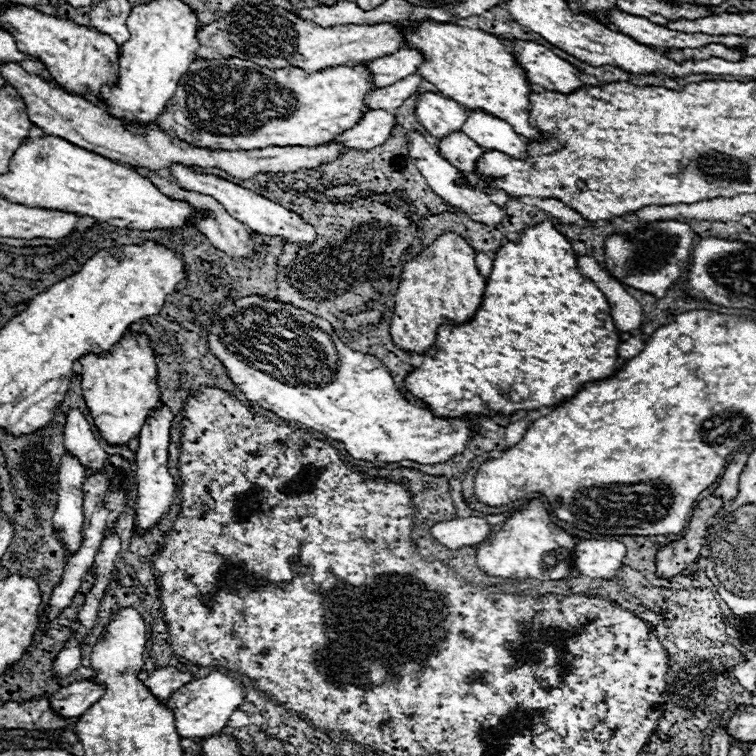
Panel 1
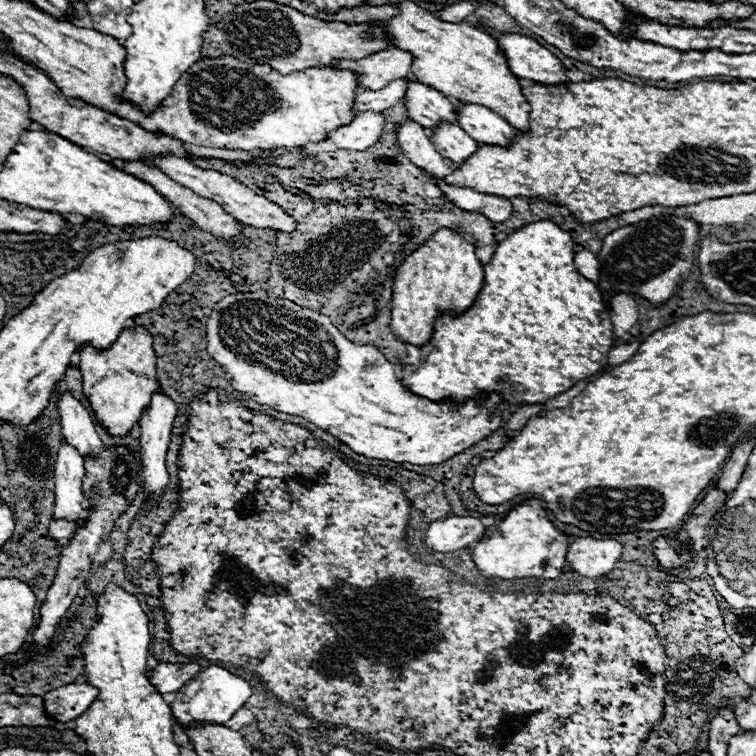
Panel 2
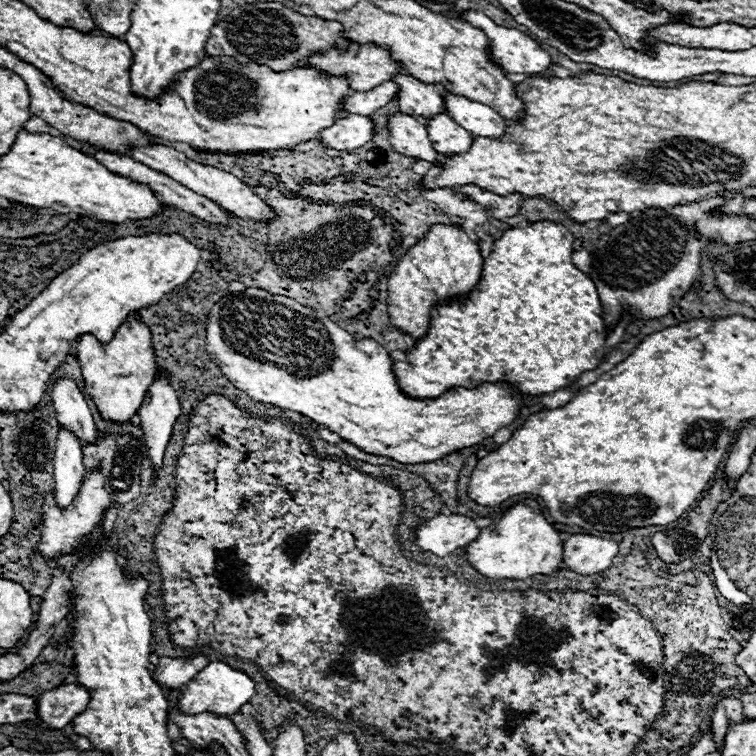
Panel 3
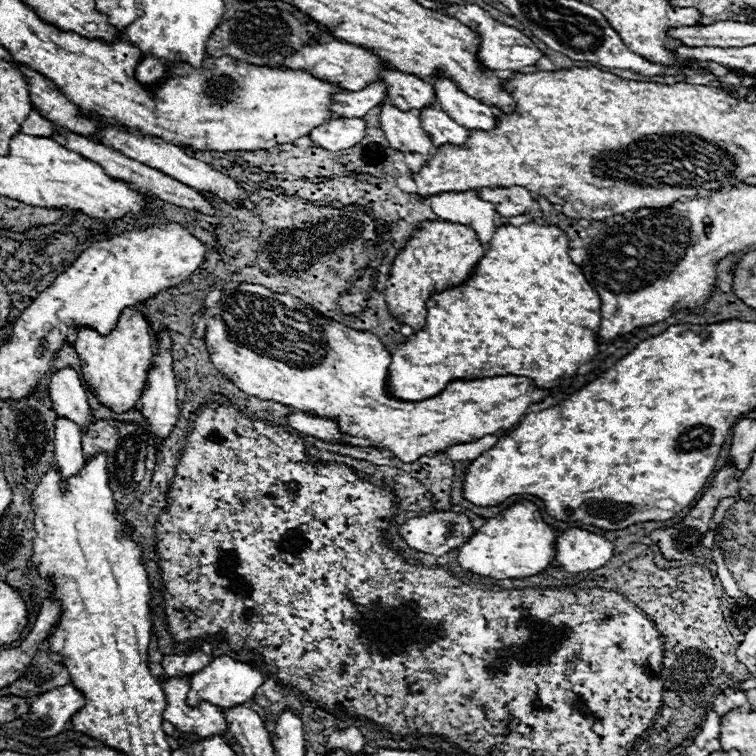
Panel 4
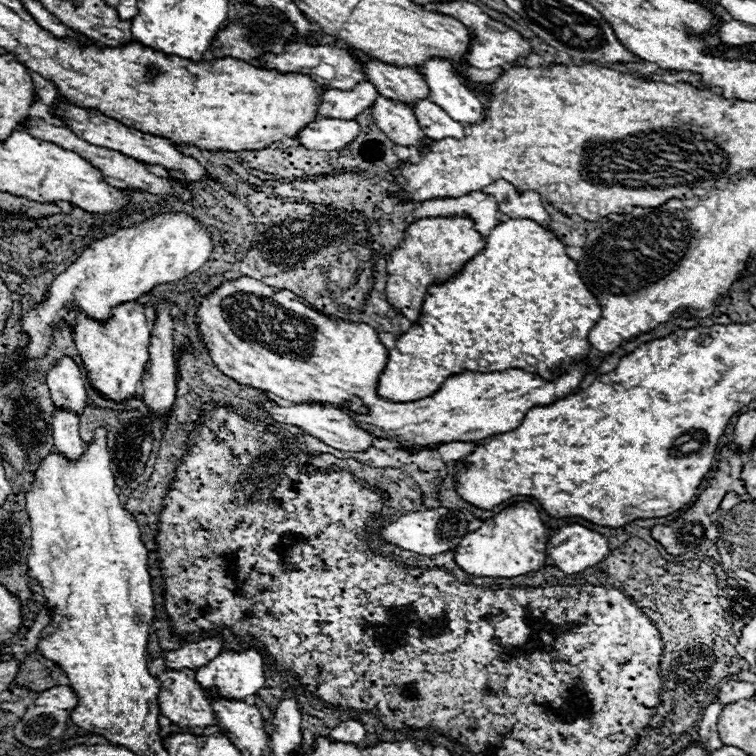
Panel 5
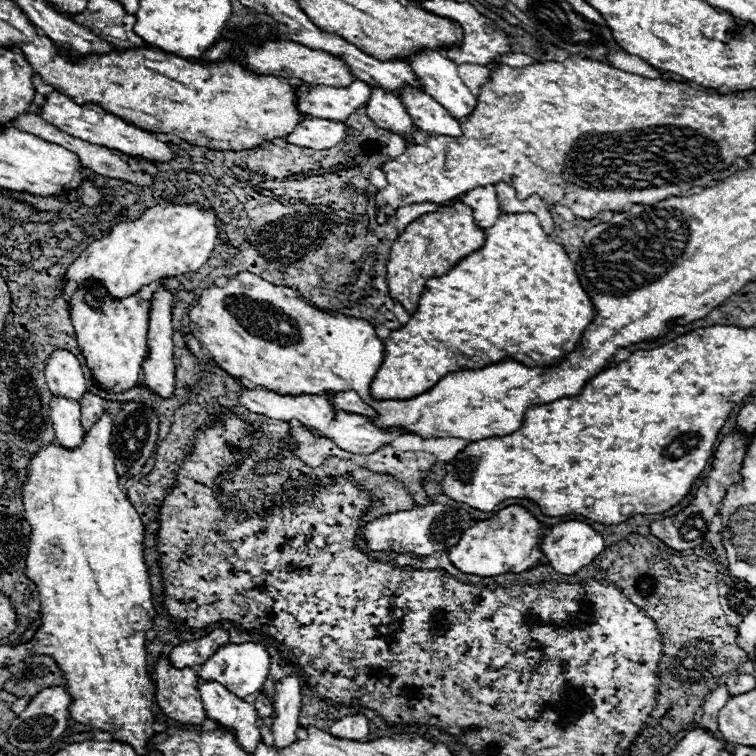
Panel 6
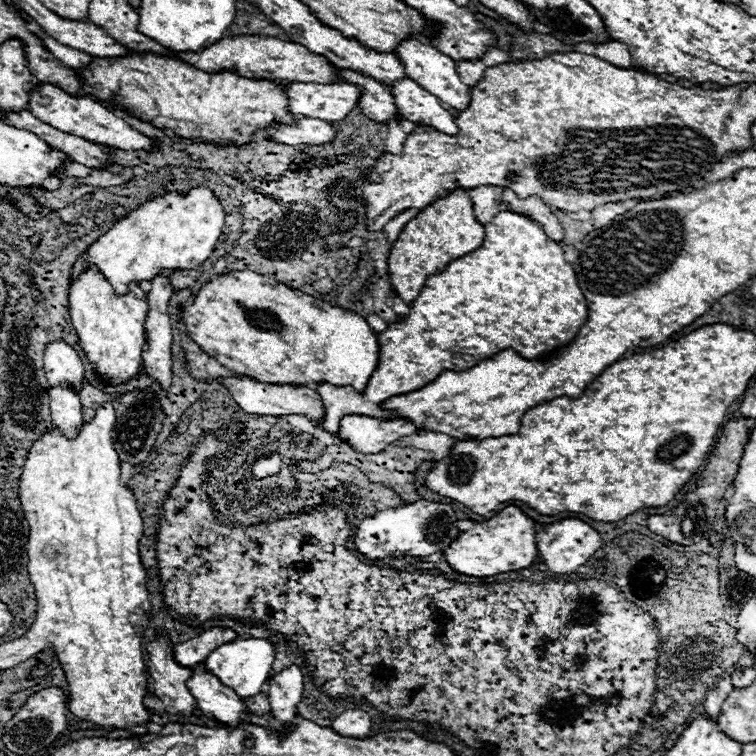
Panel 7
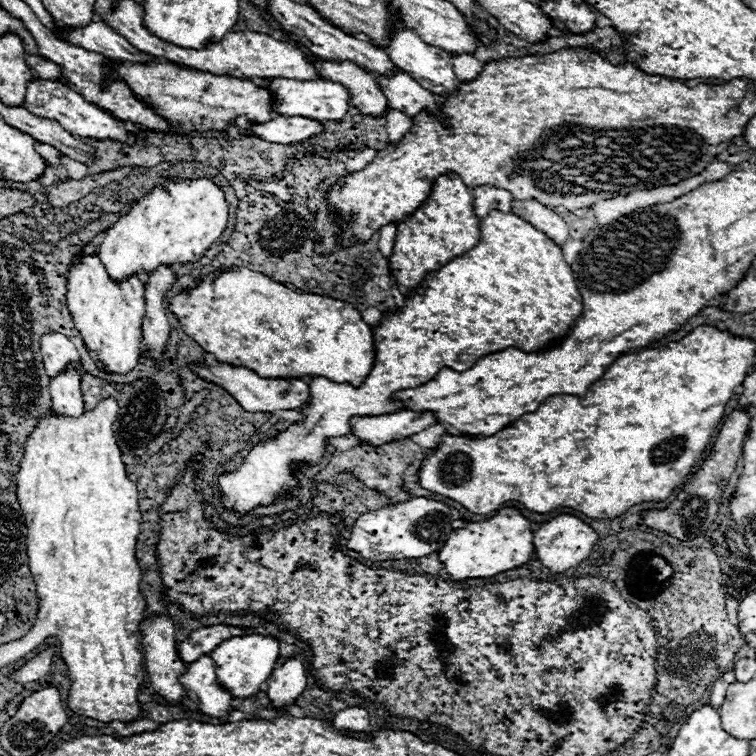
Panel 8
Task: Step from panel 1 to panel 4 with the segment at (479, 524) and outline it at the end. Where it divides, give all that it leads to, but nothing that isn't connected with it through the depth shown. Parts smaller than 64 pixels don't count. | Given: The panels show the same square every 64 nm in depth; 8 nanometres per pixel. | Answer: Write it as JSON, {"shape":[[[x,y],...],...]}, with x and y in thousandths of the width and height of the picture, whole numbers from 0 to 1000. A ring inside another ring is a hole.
{"shape":[[[585,675],[545,685],[532,693],[526,704],[548,728],[571,735],[587,735],[590,730],[616,720],[630,701],[624,698],[619,683]]]}

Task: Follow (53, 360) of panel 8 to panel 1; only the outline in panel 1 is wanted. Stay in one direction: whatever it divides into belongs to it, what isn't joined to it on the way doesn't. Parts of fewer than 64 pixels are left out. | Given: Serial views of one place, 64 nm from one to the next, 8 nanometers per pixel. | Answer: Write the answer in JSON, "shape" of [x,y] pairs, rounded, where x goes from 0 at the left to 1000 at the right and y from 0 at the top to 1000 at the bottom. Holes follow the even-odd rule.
{"shape":[[[93,542],[85,563],[85,590],[87,598],[103,603],[106,614],[114,616],[116,624],[135,624],[140,614],[140,598],[127,585],[119,561],[103,542]]]}

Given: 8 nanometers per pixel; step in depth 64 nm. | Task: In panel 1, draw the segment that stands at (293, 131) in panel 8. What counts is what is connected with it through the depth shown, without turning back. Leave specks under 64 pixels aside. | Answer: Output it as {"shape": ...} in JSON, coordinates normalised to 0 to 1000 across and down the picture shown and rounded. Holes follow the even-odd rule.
{"shape":[[[487,148],[468,169],[452,175],[447,188],[468,198],[489,198],[508,190],[524,167],[524,156],[516,148]]]}

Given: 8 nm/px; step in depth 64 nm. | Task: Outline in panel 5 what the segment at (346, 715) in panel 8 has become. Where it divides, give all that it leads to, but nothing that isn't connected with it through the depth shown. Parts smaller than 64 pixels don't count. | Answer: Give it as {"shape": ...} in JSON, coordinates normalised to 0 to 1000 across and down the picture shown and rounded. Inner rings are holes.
{"shape":[[[460,952],[460,955],[452,955],[450,960],[439,963],[434,976],[439,981],[455,981],[455,984],[476,987],[481,981],[481,976],[484,976],[484,966],[474,952]]]}

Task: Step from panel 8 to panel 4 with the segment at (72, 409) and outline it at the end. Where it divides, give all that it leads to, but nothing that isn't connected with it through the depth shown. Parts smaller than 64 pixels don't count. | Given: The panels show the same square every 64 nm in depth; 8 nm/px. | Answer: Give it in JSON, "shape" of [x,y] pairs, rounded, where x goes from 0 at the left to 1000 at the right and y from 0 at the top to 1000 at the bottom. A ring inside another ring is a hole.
{"shape":[[[77,553],[74,556],[74,571],[71,571],[71,606],[79,630],[85,635],[79,638],[79,646],[90,646],[87,635],[101,630],[106,616],[111,616],[111,601],[108,601],[108,587],[106,587],[106,569],[95,556]]]}

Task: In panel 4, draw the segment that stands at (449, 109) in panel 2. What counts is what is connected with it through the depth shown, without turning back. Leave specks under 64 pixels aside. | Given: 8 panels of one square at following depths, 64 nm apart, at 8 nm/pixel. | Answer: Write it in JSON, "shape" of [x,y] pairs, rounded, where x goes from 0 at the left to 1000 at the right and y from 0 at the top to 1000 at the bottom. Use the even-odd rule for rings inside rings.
{"shape":[[[511,93],[505,108],[513,111],[513,135],[529,146],[556,146],[577,138],[577,122],[569,108],[529,93]]]}

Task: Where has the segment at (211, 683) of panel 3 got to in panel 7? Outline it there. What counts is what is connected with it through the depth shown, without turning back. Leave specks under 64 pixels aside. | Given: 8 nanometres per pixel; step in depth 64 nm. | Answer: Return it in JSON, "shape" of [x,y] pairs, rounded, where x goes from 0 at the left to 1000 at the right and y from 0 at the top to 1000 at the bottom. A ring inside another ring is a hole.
{"shape":[[[325,844],[325,847],[307,847],[296,854],[288,854],[270,876],[275,889],[280,889],[296,907],[307,910],[317,923],[336,921],[347,913],[349,902],[357,894],[362,876],[362,860],[354,847],[347,844]]]}

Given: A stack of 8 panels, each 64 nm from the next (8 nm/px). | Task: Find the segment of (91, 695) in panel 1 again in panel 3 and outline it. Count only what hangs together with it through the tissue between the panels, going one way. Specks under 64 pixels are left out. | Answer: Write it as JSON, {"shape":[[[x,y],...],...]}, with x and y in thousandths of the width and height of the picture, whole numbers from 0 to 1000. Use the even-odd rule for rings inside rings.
{"shape":[[[85,905],[58,915],[50,923],[50,944],[56,958],[85,963],[119,931],[119,915],[106,905]]]}

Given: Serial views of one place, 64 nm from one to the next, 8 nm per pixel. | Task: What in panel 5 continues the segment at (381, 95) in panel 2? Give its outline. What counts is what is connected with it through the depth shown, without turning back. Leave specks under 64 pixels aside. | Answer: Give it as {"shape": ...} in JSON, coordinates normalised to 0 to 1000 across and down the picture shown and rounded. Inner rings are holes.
{"shape":[[[476,108],[468,119],[439,119],[429,122],[429,135],[423,138],[423,151],[431,156],[466,159],[484,143],[492,143],[500,122],[497,114],[487,108]]]}

